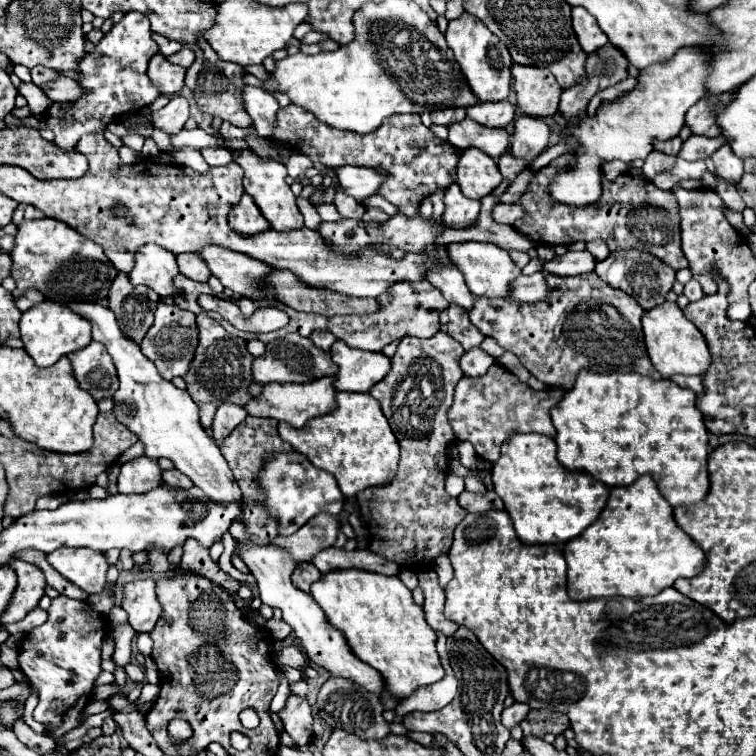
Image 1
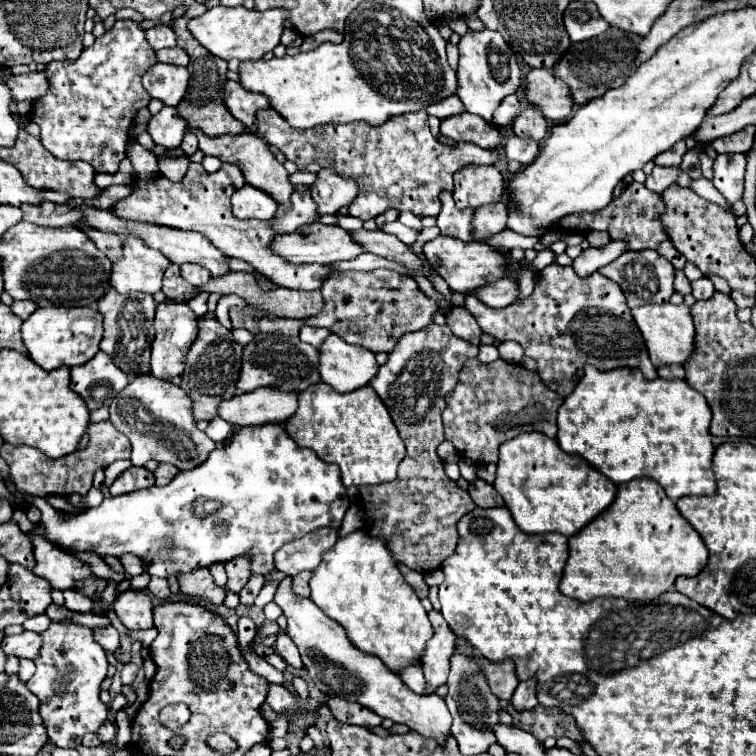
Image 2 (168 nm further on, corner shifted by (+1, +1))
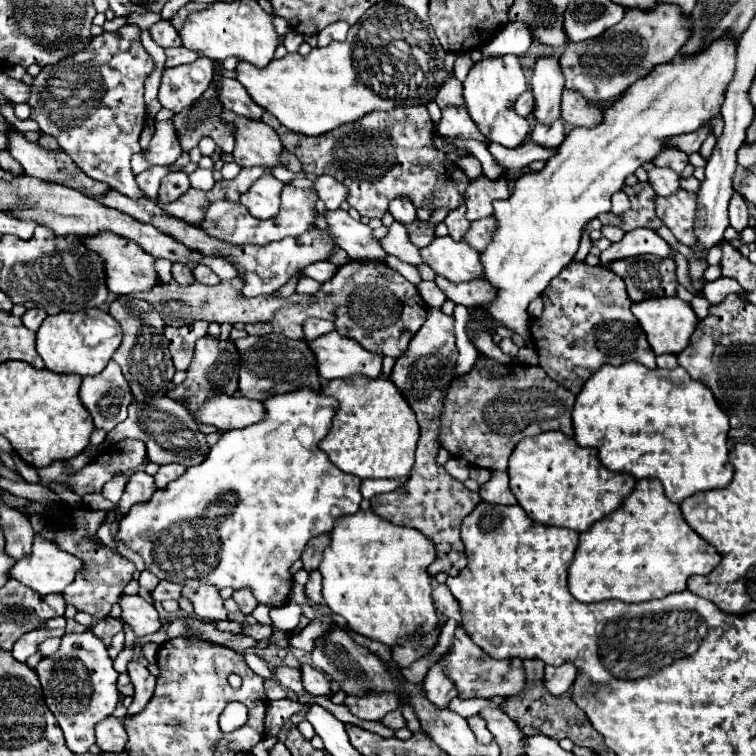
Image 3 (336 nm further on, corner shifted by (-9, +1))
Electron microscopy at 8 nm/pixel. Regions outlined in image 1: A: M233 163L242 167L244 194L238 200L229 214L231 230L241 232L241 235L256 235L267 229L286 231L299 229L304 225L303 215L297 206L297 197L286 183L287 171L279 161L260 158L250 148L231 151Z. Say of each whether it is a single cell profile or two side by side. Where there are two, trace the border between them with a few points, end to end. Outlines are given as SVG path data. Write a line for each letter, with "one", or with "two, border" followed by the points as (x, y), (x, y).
A: two, border (245, 192), (253, 198), (258, 210), (271, 227)

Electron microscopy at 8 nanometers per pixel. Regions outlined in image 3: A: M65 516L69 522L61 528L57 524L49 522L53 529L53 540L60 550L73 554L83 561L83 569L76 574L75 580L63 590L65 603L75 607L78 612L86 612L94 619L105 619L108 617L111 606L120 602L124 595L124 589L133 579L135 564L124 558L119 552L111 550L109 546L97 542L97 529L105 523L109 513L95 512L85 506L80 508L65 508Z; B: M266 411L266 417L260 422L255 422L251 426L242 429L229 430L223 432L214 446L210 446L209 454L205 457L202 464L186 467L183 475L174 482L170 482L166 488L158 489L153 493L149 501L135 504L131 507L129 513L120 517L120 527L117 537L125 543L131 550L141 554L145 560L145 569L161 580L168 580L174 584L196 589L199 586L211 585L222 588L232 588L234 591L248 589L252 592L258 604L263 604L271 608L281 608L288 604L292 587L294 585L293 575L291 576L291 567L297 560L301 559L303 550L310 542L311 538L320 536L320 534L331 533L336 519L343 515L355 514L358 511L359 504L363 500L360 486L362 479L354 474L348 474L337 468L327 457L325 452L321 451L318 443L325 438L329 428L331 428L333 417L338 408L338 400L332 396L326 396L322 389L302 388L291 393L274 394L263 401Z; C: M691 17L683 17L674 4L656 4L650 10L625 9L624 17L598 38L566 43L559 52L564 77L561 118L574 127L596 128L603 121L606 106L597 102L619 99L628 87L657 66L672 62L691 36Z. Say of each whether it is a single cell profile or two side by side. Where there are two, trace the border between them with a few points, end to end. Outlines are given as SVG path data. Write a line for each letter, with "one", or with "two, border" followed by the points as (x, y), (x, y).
A: one
B: one
C: two, border (564, 89), (575, 89), (588, 100), (596, 103)

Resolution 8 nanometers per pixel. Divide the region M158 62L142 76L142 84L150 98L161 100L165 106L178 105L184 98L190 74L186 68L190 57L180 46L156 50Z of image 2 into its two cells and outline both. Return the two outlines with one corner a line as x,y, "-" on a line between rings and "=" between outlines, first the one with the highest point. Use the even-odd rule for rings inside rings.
180,46
156,50
156,55
158,62
164,64
175,64
176,66
186,67
190,61
189,54
186,53
185,49
181,49
=
156,62
142,76
142,84
150,98
161,100
165,106
176,107
186,94
189,79
186,67

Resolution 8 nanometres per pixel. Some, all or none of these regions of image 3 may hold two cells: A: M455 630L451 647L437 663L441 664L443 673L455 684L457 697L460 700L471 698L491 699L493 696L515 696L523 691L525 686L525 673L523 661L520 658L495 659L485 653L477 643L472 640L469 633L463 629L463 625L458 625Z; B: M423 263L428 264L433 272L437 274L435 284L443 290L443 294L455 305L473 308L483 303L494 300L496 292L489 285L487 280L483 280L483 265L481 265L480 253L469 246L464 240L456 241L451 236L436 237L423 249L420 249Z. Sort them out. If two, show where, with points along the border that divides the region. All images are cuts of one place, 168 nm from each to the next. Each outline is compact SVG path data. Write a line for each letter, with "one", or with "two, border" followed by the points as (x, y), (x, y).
A: one
B: two, border (438, 275), (443, 275), (448, 280), (456, 282), (482, 277)

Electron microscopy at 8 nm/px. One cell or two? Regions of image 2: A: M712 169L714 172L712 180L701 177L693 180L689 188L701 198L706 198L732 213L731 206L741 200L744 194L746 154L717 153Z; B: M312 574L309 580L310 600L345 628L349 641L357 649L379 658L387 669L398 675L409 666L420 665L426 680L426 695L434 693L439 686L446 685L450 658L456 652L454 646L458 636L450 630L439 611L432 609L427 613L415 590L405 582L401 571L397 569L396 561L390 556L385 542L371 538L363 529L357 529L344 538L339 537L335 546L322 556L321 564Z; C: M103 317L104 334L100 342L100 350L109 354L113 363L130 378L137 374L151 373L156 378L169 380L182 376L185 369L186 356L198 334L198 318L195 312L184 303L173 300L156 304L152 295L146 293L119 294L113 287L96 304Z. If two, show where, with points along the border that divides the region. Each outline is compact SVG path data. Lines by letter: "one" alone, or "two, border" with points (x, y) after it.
A: two, border (712, 180), (714, 187), (730, 206)
B: two, border (428, 613), (427, 616), (433, 632), (421, 654), (420, 664)
C: two, border (156, 304), (153, 317), (155, 332), (149, 354), (150, 372)

